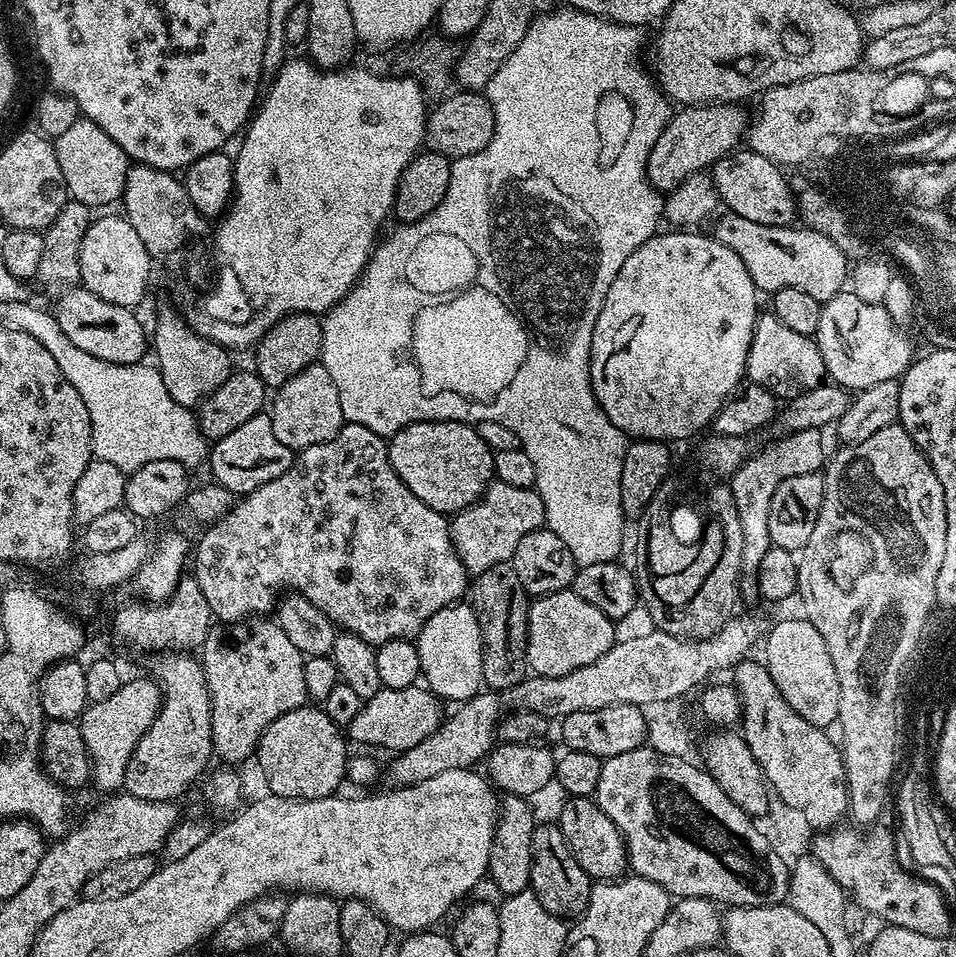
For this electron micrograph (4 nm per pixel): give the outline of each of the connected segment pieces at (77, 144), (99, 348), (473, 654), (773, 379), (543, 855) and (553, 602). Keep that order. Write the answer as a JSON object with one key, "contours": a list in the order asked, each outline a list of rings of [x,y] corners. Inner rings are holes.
{"contours":[[[[83,118],[76,120],[66,134],[55,137],[54,147],[71,199],[100,210],[103,204],[112,204],[115,200],[117,203],[123,197],[130,161],[122,146],[118,146],[102,126]]],[[[72,286],[54,307],[54,315],[62,334],[78,346],[78,350],[86,350],[86,354],[94,354],[94,358],[102,358],[102,362],[115,364],[138,364],[145,359],[144,351],[150,348],[149,333],[144,333],[140,320],[133,309],[114,306],[114,302],[102,302],[98,294],[90,294],[82,286]]],[[[457,602],[438,610],[438,614],[434,614],[426,622],[426,626],[422,626],[414,643],[418,650],[423,683],[441,701],[463,702],[481,691],[484,684],[482,634],[471,603]]],[[[770,310],[761,311],[756,317],[746,376],[751,383],[768,388],[784,402],[806,394],[806,390],[814,390],[826,380],[822,354],[818,354],[815,339],[797,334],[795,330],[790,330],[790,326],[782,326]]],[[[537,823],[534,830],[530,878],[530,891],[536,895],[538,902],[542,902],[542,906],[546,906],[546,910],[550,910],[550,914],[561,918],[576,918],[587,910],[594,881],[586,874],[586,870],[582,870],[582,866],[578,866],[559,823]]],[[[571,590],[537,596],[528,605],[528,667],[537,676],[561,676],[602,658],[618,639],[617,625]]]]}

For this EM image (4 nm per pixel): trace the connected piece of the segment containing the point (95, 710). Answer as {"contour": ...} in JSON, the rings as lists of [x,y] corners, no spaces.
{"contour":[[[155,679],[128,680],[121,683],[110,698],[102,698],[102,702],[91,702],[85,708],[78,721],[82,730],[82,742],[86,742],[86,750],[92,763],[91,787],[96,787],[103,794],[112,794],[124,783],[126,766],[134,754],[134,746],[150,730],[154,718],[160,712],[162,688]]]}

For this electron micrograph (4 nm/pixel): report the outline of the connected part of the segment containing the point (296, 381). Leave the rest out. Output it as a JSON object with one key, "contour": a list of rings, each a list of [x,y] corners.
{"contour":[[[313,362],[301,368],[285,384],[275,389],[274,396],[276,396],[276,401],[273,404],[271,401],[270,404],[274,434],[278,437],[278,442],[282,442],[282,446],[287,448],[303,450],[315,444],[326,442],[330,438],[334,438],[334,434],[338,434],[338,430],[346,423],[338,398],[338,386],[334,386],[334,378],[330,378],[326,366],[322,363]]]}

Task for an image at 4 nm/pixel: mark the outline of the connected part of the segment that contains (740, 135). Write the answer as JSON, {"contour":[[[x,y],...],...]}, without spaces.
{"contour":[[[736,102],[693,104],[673,114],[650,152],[647,177],[652,187],[661,194],[674,192],[686,177],[707,169],[739,149],[750,127],[749,113],[740,108],[743,107]]]}

